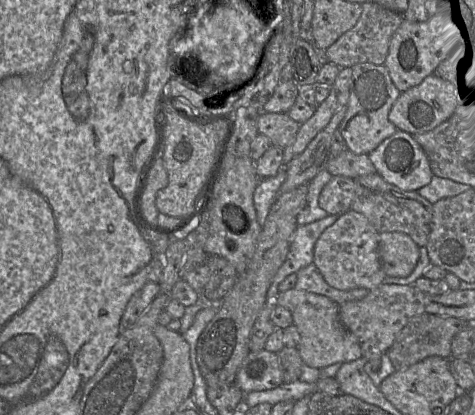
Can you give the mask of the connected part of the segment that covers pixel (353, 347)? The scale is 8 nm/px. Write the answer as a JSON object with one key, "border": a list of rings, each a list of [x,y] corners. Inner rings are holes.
{"border":[[[290,289],[279,292],[274,305],[287,308],[293,318],[293,325],[300,334],[297,350],[306,366],[322,369],[332,364],[351,362],[362,357],[357,338],[347,330],[339,317],[339,305],[326,296]]]}

